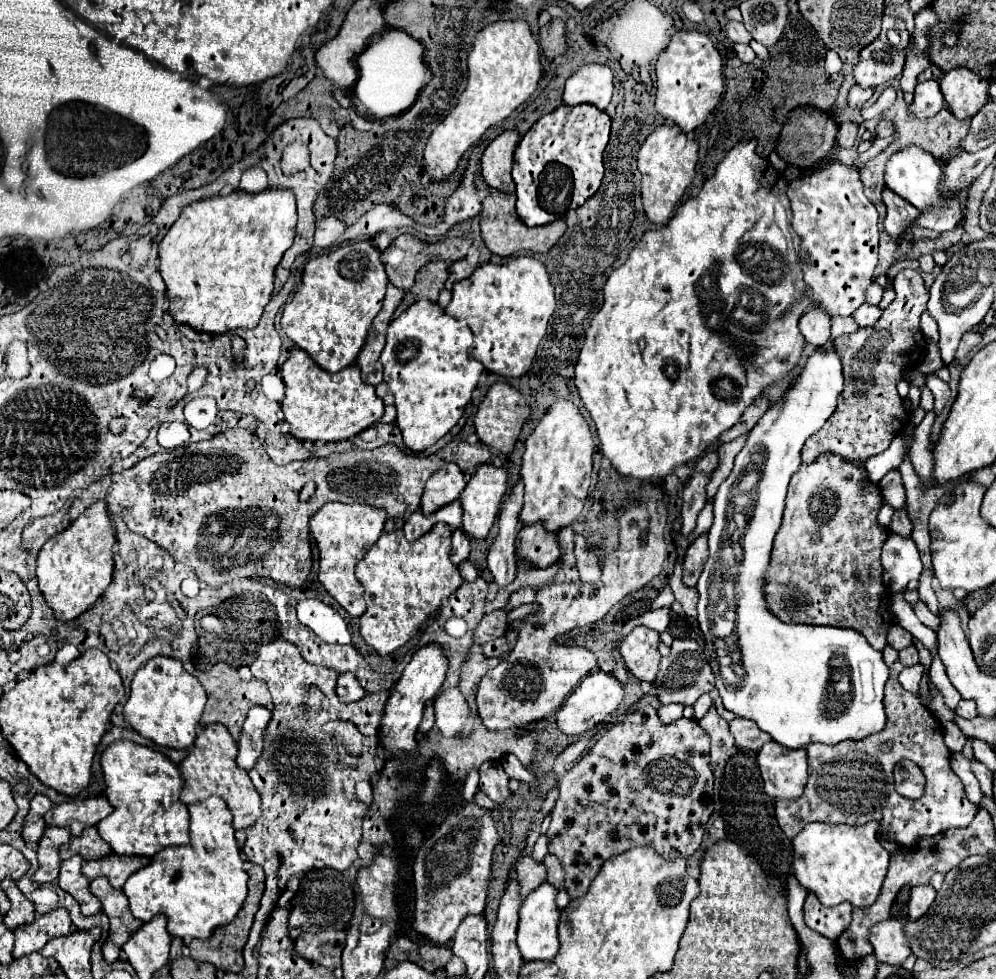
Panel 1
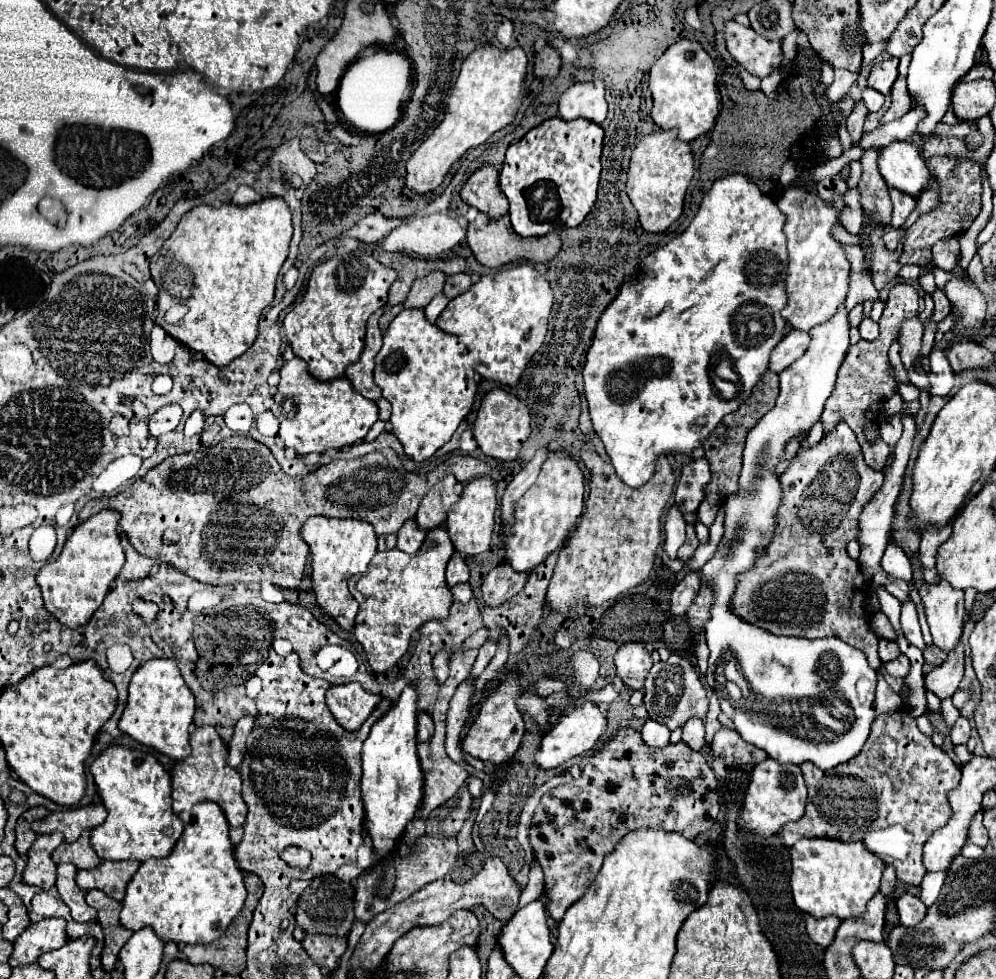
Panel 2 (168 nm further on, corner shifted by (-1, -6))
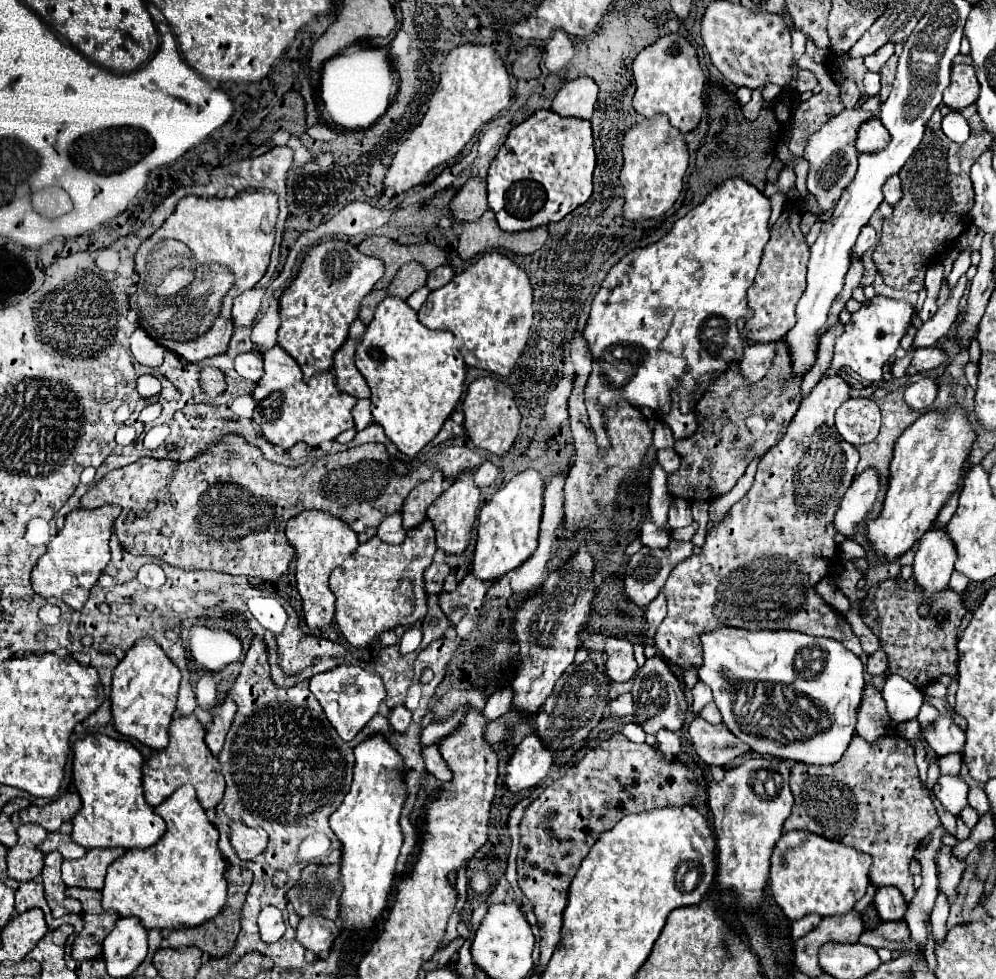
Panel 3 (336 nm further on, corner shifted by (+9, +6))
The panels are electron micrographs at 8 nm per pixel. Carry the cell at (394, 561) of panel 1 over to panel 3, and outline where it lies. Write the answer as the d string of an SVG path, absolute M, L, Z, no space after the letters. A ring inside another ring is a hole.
M424 520L414 530L408 530L402 544L392 546L374 536L334 568L330 574L330 590L336 596L334 620L354 648L366 648L382 632L396 626L412 626L426 616L428 596L422 586L422 574L432 564L434 552L434 526Z

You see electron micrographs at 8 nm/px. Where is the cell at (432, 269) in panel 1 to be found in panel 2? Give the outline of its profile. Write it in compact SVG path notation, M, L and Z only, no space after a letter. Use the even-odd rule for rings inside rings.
M440 270L430 272L428 276L416 280L412 284L412 290L410 290L404 306L406 308L426 308L436 294L442 294L444 282L446 282L446 274Z

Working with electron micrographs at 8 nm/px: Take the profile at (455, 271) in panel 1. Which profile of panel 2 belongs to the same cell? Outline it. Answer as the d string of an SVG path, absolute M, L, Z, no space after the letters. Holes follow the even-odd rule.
M460 272L460 274L452 274L446 278L446 288L444 288L444 294L452 300L456 298L458 294L466 292L468 288L472 286L472 278L468 272Z

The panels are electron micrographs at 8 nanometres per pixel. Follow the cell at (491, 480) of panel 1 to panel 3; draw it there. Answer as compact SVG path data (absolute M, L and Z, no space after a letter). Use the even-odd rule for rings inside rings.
M472 472L460 474L454 480L454 484L446 492L442 492L428 510L428 520L434 524L436 530L436 546L446 554L462 554L470 542L478 508L480 508L480 490L472 480Z

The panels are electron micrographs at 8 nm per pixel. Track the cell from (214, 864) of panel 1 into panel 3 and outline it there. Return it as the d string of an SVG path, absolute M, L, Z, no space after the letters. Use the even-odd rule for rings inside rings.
M190 784L174 790L174 794L170 794L154 808L154 812L166 822L166 834L146 850L126 850L124 856L108 866L106 884L102 888L102 908L116 910L120 916L136 916L146 930L176 930L198 926L214 918L226 902L226 862L218 850L218 830L208 822L204 808L198 806L194 788Z

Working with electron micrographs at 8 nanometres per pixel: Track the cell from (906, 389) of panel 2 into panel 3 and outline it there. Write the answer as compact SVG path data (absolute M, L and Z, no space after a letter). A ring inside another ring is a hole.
M875 295L870 299L870 306L862 306L852 314L842 336L836 340L834 360L826 374L836 374L838 368L852 368L856 374L870 382L882 382L882 366L894 358L894 352L908 330L912 314L914 308L908 300Z

